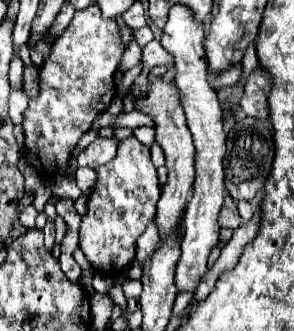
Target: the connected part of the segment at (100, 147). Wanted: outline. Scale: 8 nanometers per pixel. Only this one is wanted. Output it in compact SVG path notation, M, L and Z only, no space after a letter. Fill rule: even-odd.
M96 137L80 155L78 155L78 167L90 167L96 169L110 159L114 159L118 149L118 139L116 137Z

